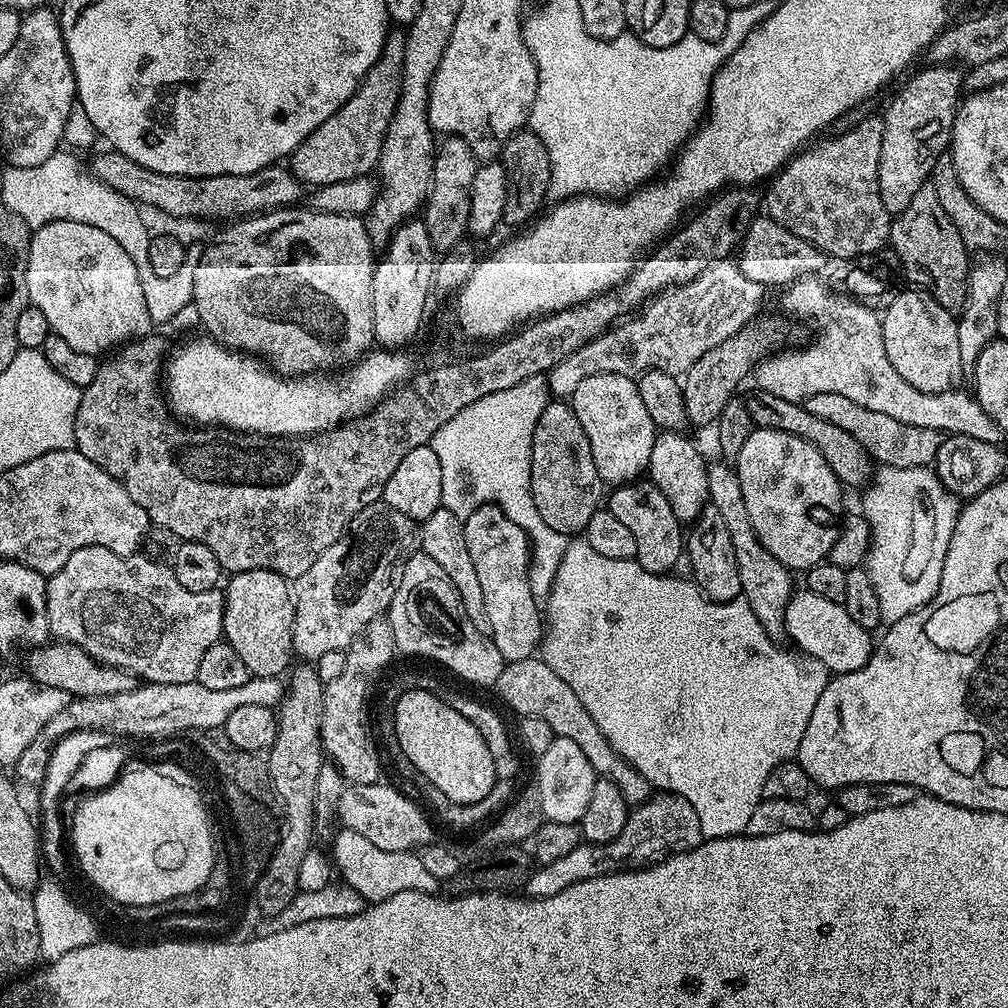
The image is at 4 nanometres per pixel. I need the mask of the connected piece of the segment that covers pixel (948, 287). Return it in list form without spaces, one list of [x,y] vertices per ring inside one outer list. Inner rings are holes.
[[[931,186],[918,190],[910,206],[895,213],[888,239],[902,262],[909,285],[931,292],[948,312],[958,314],[964,309],[970,253],[962,242],[962,234],[954,230],[954,222],[950,222],[946,210],[942,210],[942,202],[938,202],[938,194],[934,194]]]

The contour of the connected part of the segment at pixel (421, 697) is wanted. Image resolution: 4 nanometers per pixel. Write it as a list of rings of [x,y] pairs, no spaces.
[[[409,687],[396,700],[396,713],[392,716],[392,724],[396,727],[396,744],[404,751],[403,759],[413,764],[421,777],[425,776],[427,783],[436,787],[446,797],[458,804],[479,802],[498,782],[494,758],[490,754],[490,746],[486,746],[482,734],[478,734],[478,726],[466,718],[458,710],[446,706],[439,696],[430,694],[421,688]]]

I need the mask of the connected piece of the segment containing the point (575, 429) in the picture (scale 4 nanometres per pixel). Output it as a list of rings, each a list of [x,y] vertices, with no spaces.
[[[549,402],[538,418],[538,426],[534,426],[530,490],[534,506],[538,506],[538,514],[542,514],[542,522],[546,522],[550,530],[558,530],[558,534],[569,538],[583,533],[590,518],[601,511],[606,485],[594,466],[586,430],[582,430],[582,422],[578,422],[578,414],[574,414],[571,403]]]

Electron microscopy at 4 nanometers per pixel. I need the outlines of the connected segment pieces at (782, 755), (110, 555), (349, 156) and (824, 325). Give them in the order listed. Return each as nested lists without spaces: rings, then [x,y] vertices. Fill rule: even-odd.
[[[573,539],[566,554],[562,554],[558,574],[554,574],[554,586],[548,595],[546,623],[542,628],[542,659],[578,694],[579,701],[590,712],[591,718],[594,718],[598,730],[626,763],[648,779],[653,789],[673,792],[676,796],[686,798],[686,802],[694,806],[694,814],[698,814],[700,823],[700,835],[704,840],[739,836],[746,833],[746,822],[750,822],[750,814],[754,814],[754,810],[760,805],[766,778],[770,778],[777,766],[795,757],[802,742],[802,734],[806,734],[806,722],[810,722],[810,714],[814,714],[814,706],[829,682],[830,673],[816,660],[803,660],[795,651],[792,653],[779,648],[776,645],[779,643],[764,629],[762,622],[758,622],[747,600],[727,600],[724,604],[710,602],[695,582],[688,578],[683,580],[676,575],[651,572],[643,568],[636,559],[606,558],[603,554],[598,554],[598,550],[594,550],[587,539]]]
[[[82,546],[70,554],[66,566],[47,577],[48,631],[57,641],[76,644],[99,664],[124,668],[149,684],[195,681],[202,654],[221,643],[224,634],[224,594],[219,587],[195,592],[178,582],[167,563],[144,554],[119,556],[102,546]]]
[[[389,31],[382,46],[382,54],[378,54],[378,62],[370,66],[358,90],[354,90],[351,98],[338,111],[330,114],[330,118],[322,122],[318,130],[311,132],[292,151],[290,171],[300,179],[301,185],[319,186],[346,182],[346,178],[369,175],[379,165],[382,142],[386,138],[390,118],[394,118],[394,110],[402,94],[402,62],[405,46],[406,38],[403,31]]]
[[[813,274],[793,281],[783,289],[784,297],[780,300],[781,306],[785,308],[781,309],[789,317],[813,316],[816,319],[816,324],[820,327],[816,332],[816,341],[806,345],[805,348],[793,347],[779,354],[769,354],[760,361],[758,387],[762,390],[770,390],[770,394],[778,394],[778,398],[797,402],[803,402],[814,394],[843,394],[845,398],[858,402],[858,406],[866,406],[866,410],[878,410],[878,414],[890,414],[890,418],[898,418],[898,422],[906,422],[908,426],[926,426],[926,430],[954,436],[969,436],[991,444],[1000,444],[1005,439],[1006,433],[1000,429],[998,422],[994,422],[994,418],[990,418],[990,414],[986,414],[986,410],[982,410],[982,406],[971,391],[926,394],[922,390],[914,390],[914,386],[910,386],[910,382],[906,382],[906,378],[902,378],[902,374],[898,374],[898,370],[890,366],[890,358],[886,358],[886,342],[882,338],[881,317],[877,309],[868,308],[860,301],[844,295],[831,283],[823,284],[820,278],[819,275]]]

